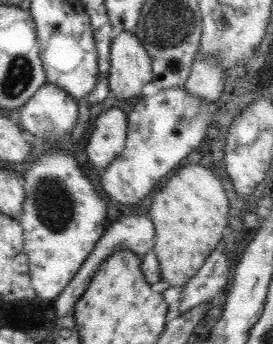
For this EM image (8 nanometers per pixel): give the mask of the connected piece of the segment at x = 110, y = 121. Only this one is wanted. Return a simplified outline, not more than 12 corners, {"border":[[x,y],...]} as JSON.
{"border":[[127,113],[98,115],[86,145],[94,169],[106,168],[126,142]]}

